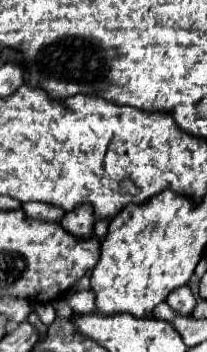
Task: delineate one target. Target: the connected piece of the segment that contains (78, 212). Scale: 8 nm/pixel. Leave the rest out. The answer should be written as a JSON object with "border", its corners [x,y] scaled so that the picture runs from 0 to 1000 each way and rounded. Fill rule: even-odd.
{"border":[[[391,580],[362,597],[314,602],[314,614],[295,619],[295,642],[324,659],[353,659],[353,670],[372,670],[372,676],[440,676],[449,636],[459,636],[459,614],[449,614],[449,591],[430,580]]]}

